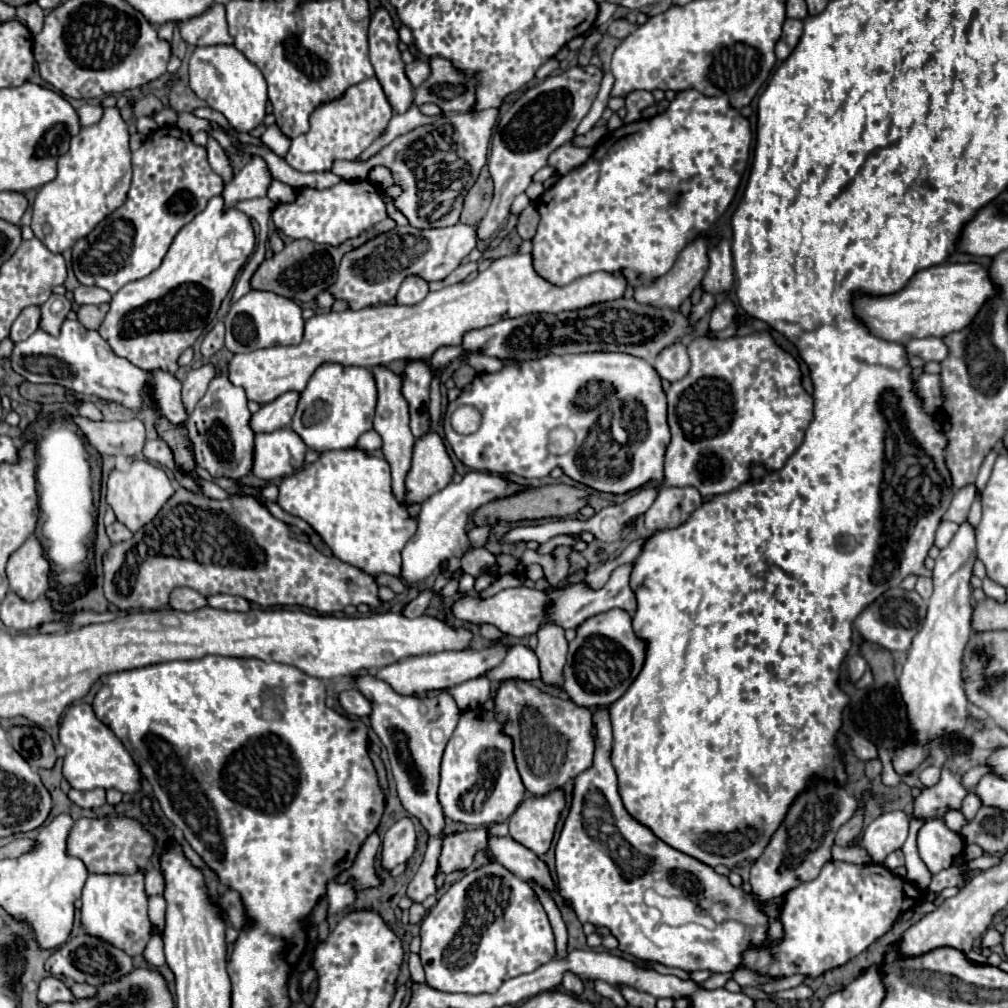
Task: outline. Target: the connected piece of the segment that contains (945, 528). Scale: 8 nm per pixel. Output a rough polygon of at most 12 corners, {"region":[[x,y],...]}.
{"region":[[943,522],[935,546],[945,548],[957,532],[955,522]]}

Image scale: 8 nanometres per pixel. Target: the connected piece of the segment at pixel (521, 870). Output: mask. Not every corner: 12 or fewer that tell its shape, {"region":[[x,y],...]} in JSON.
{"region":[[489,836],[487,848],[521,880],[555,890],[547,866],[509,836]]}

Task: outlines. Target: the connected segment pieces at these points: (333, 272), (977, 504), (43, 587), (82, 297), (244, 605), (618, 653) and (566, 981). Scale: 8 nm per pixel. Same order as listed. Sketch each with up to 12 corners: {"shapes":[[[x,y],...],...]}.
{"shapes":[[[379,222],[337,248],[293,240],[265,258],[251,276],[301,304],[337,280],[349,250],[397,226]],[[975,492],[975,500],[969,510],[969,522],[977,526],[981,520],[981,492]],[[37,536],[9,556],[7,578],[23,600],[49,590],[51,566]],[[79,286],[73,300],[81,304],[109,302],[111,294],[97,286]],[[227,594],[207,596],[211,608],[247,612],[249,602]],[[631,614],[587,618],[569,642],[561,690],[611,706],[641,672]],[[565,972],[563,988],[579,996],[583,982],[577,974]]]}

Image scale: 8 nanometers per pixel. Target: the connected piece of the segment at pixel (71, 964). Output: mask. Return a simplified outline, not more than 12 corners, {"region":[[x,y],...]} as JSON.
{"region":[[91,934],[57,948],[53,976],[103,986],[133,972],[133,958]]}

